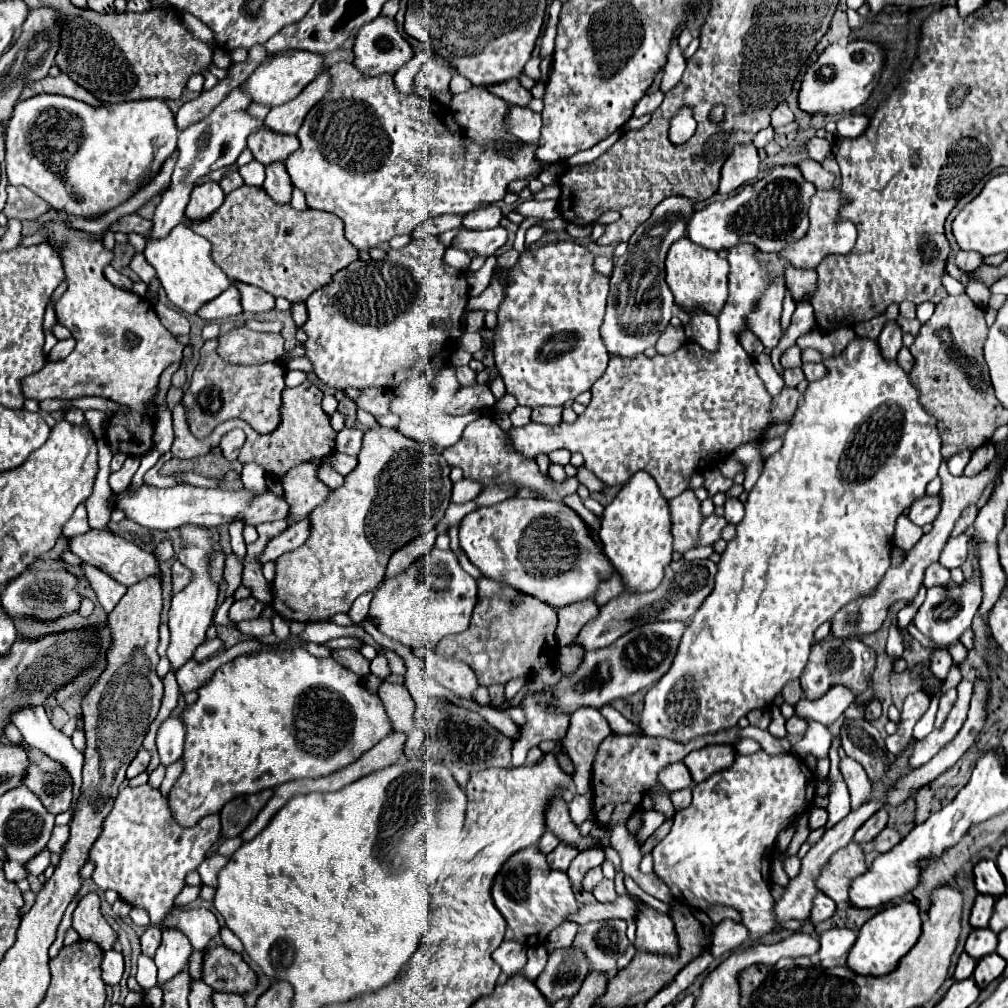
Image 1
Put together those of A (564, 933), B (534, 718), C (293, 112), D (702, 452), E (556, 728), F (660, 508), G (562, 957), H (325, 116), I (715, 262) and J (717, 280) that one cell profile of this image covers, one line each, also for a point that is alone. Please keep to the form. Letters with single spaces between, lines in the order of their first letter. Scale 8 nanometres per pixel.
A
B E
C
D
F
G
H
I J

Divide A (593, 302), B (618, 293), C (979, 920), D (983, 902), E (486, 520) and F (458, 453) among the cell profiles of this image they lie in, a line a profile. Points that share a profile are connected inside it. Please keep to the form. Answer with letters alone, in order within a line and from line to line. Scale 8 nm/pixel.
A
B
C D
E
F

